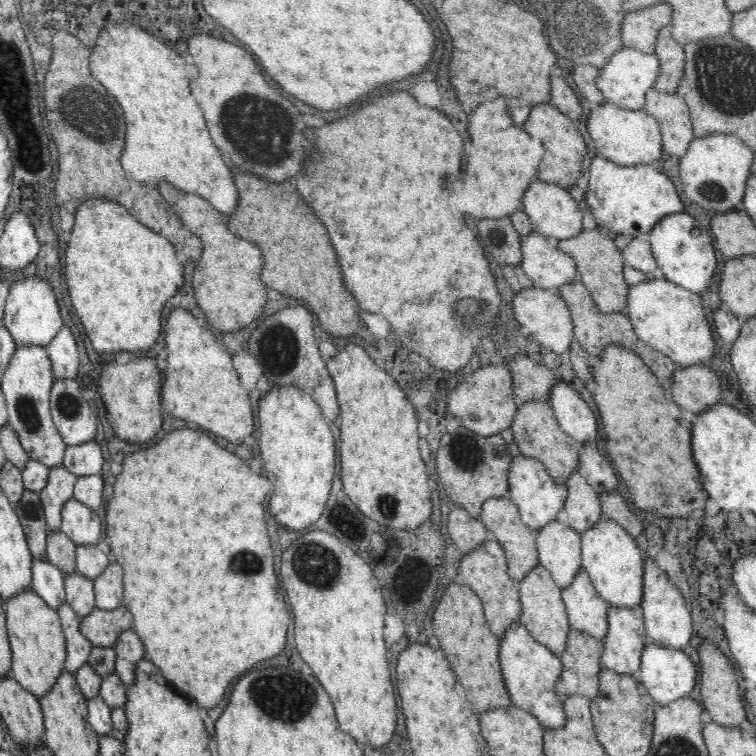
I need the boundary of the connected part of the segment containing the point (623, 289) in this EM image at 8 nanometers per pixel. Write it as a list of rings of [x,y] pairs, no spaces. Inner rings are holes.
[[[598,228],[591,232],[582,232],[568,240],[560,240],[558,249],[568,253],[574,258],[579,272],[579,280],[590,292],[596,306],[604,313],[627,311],[627,298],[629,286],[624,279],[625,261],[622,251],[614,243],[613,239]]]

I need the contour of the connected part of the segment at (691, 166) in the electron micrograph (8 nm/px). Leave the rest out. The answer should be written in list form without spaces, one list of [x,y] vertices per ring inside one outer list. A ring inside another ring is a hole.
[[[716,133],[692,139],[692,142],[688,144],[688,150],[679,157],[680,182],[682,182],[688,200],[697,204],[702,211],[706,210],[711,214],[741,209],[745,179],[752,173],[750,163],[752,162],[753,152],[754,149],[742,142],[736,135],[728,133]]]

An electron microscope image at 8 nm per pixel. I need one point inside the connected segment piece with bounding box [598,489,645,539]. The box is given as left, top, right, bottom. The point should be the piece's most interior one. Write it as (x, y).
(614, 507)

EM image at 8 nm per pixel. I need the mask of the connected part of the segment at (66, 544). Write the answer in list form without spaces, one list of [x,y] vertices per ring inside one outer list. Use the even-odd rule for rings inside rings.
[[[61,529],[47,530],[46,553],[47,559],[58,567],[62,574],[73,573],[76,570],[74,541],[70,540]]]

